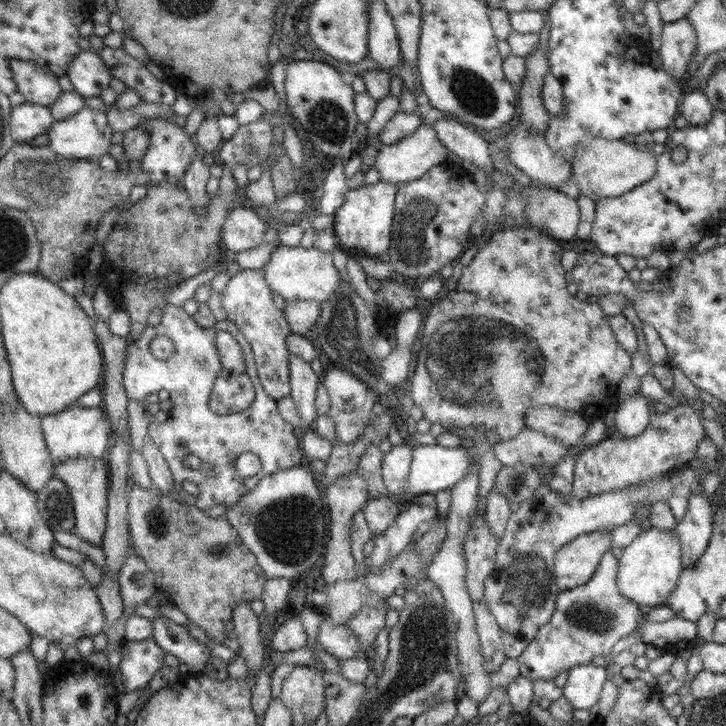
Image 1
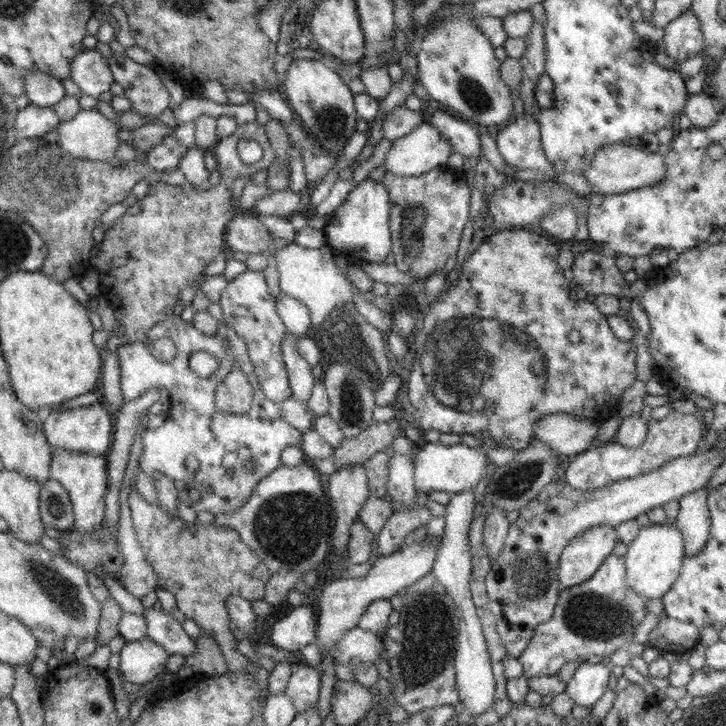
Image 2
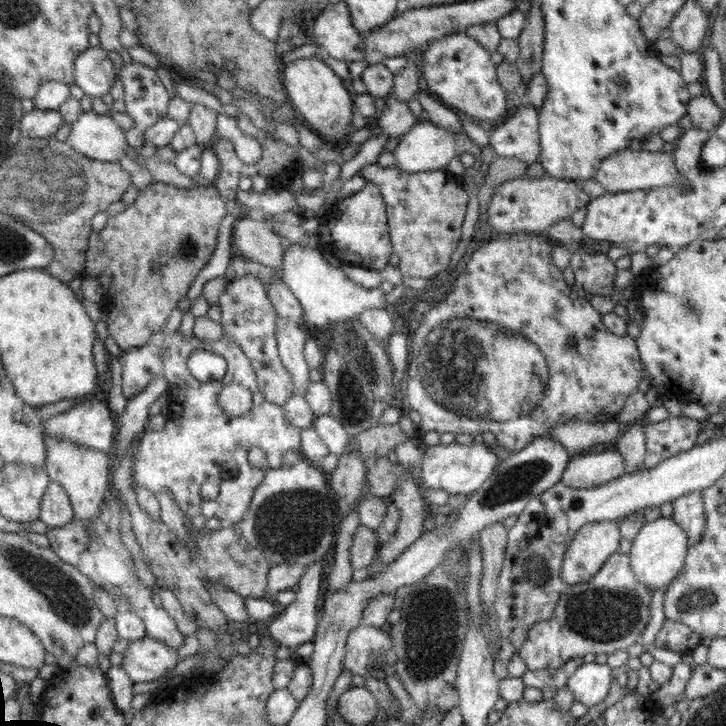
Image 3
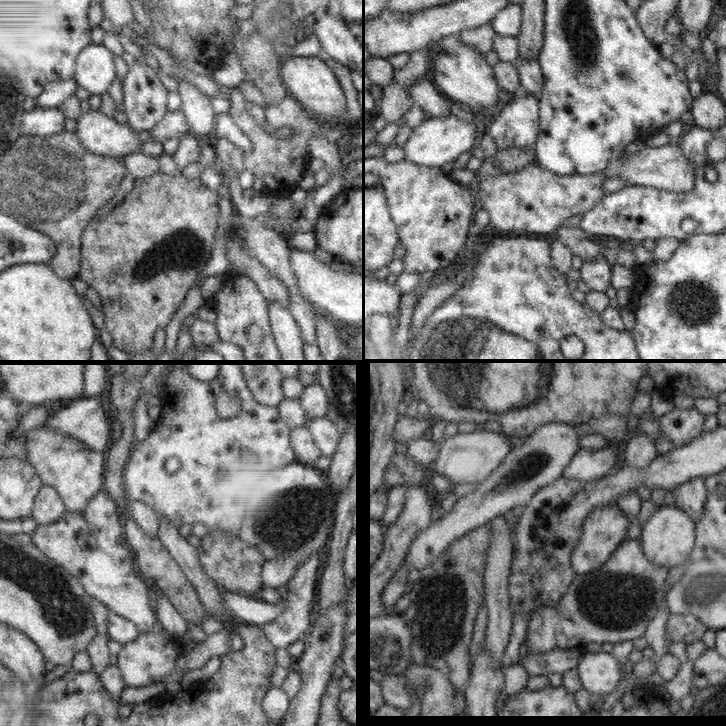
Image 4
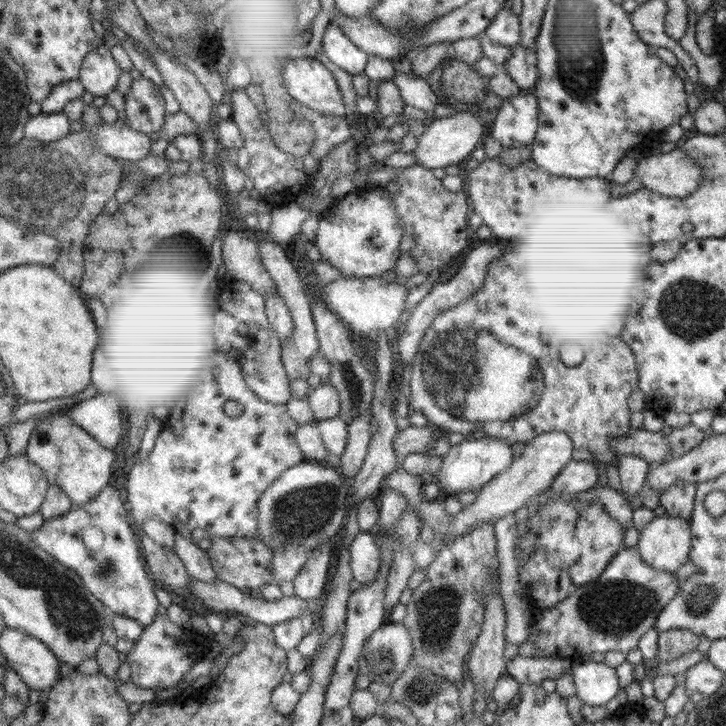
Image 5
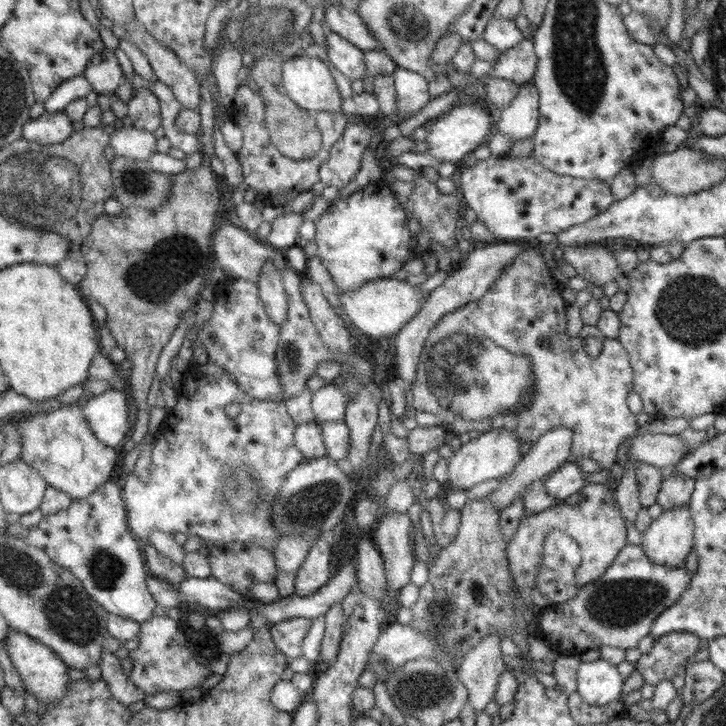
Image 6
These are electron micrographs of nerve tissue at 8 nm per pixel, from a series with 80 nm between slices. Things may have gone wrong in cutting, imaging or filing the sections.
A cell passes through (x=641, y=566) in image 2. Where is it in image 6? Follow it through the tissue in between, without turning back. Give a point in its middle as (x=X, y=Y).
(x=669, y=540)

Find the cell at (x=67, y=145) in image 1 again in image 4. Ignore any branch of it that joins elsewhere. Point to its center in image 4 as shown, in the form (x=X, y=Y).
(x=96, y=131)

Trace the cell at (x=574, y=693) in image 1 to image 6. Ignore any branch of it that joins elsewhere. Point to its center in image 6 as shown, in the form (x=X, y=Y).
(x=598, y=683)

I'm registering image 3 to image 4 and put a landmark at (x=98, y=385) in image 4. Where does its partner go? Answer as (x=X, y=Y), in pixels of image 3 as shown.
(x=106, y=384)

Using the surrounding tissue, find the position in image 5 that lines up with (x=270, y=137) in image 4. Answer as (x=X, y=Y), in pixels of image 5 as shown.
(x=271, y=140)

